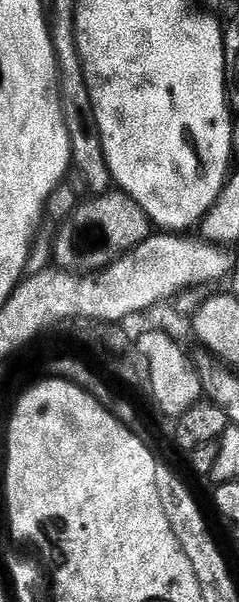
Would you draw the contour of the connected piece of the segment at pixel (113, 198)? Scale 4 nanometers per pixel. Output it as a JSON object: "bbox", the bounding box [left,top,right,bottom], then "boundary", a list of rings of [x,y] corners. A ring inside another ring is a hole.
{"bbox":[72,189,151,269],"boundary":[[[120,189],[110,190],[104,195],[90,198],[90,203],[82,207],[73,208],[72,219],[81,219],[87,225],[95,225],[95,229],[89,231],[89,235],[81,235],[79,257],[83,260],[86,268],[104,269],[110,263],[114,263],[129,251],[135,250],[143,241],[147,241],[151,234],[151,224],[147,213],[135,200]],[[97,243],[97,251],[93,246]],[[96,263],[98,263],[96,265]]]}

